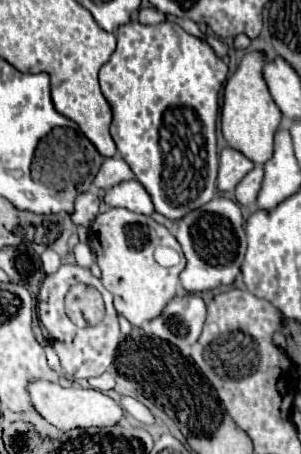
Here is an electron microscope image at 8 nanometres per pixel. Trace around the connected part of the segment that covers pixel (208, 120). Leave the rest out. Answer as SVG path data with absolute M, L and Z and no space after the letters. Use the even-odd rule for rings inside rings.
M130 21L118 27L116 39L116 51L100 69L100 89L114 111L110 127L112 139L120 157L152 197L156 211L170 221L178 221L192 209L208 203L216 193L218 91L228 77L228 65L206 41L186 33L178 23L170 21L158 25Z

